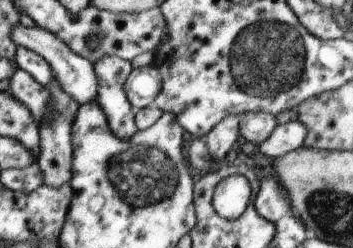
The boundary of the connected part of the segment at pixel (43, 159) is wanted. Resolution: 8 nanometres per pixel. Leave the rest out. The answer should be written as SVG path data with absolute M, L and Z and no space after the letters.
M54 78L52 84L46 84L46 88L52 92L52 102L50 102L50 114L46 116L44 122L40 122L40 138L42 138L42 152L39 156L39 165L41 166L45 184L52 188L60 188L66 183L70 183L74 173L72 166L74 164L74 139L73 124L76 120L79 104L60 86L60 82Z

